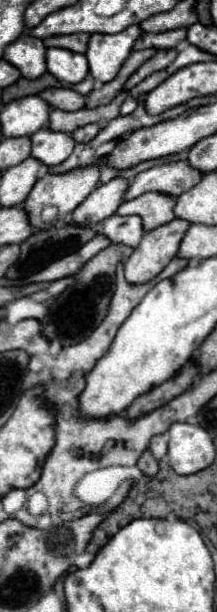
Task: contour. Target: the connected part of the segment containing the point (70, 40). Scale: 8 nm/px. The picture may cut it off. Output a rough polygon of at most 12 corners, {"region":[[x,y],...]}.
{"region":[[89,34],[51,36],[45,48],[85,54]]}

